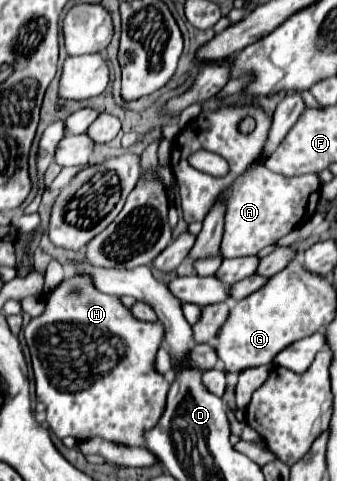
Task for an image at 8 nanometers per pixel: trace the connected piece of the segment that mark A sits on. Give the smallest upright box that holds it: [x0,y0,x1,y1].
[221,165,321,259]

